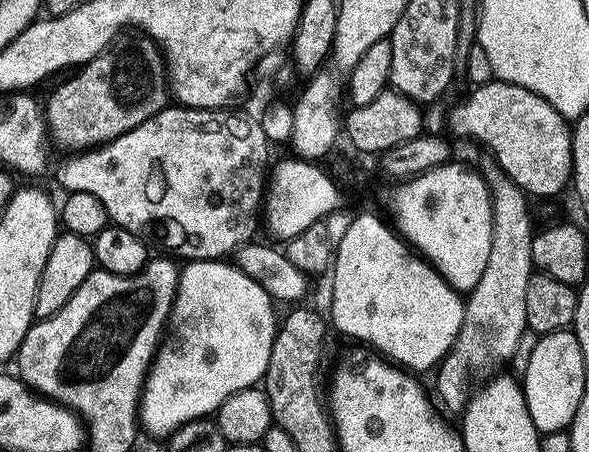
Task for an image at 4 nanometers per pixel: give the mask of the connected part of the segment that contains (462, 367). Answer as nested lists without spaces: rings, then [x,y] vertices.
[[[485,157],[479,171],[484,182],[491,186],[491,195],[495,203],[495,226],[493,227],[493,247],[489,255],[489,267],[485,267],[485,275],[481,275],[481,283],[477,283],[477,287],[471,290],[466,298],[467,314],[463,329],[459,332],[458,342],[451,350],[451,356],[445,358],[437,370],[440,397],[438,400],[441,405],[441,400],[443,400],[442,408],[448,414],[456,413],[456,415],[462,414],[467,408],[469,400],[467,388],[471,385],[471,373],[485,373],[497,365],[505,364],[506,366],[513,362],[516,353],[521,349],[523,336],[528,336],[529,333],[527,328],[529,310],[525,308],[529,303],[529,283],[537,272],[533,263],[533,239],[536,230],[531,229],[531,209],[527,206],[528,194],[524,193],[508,177],[495,158]]]

